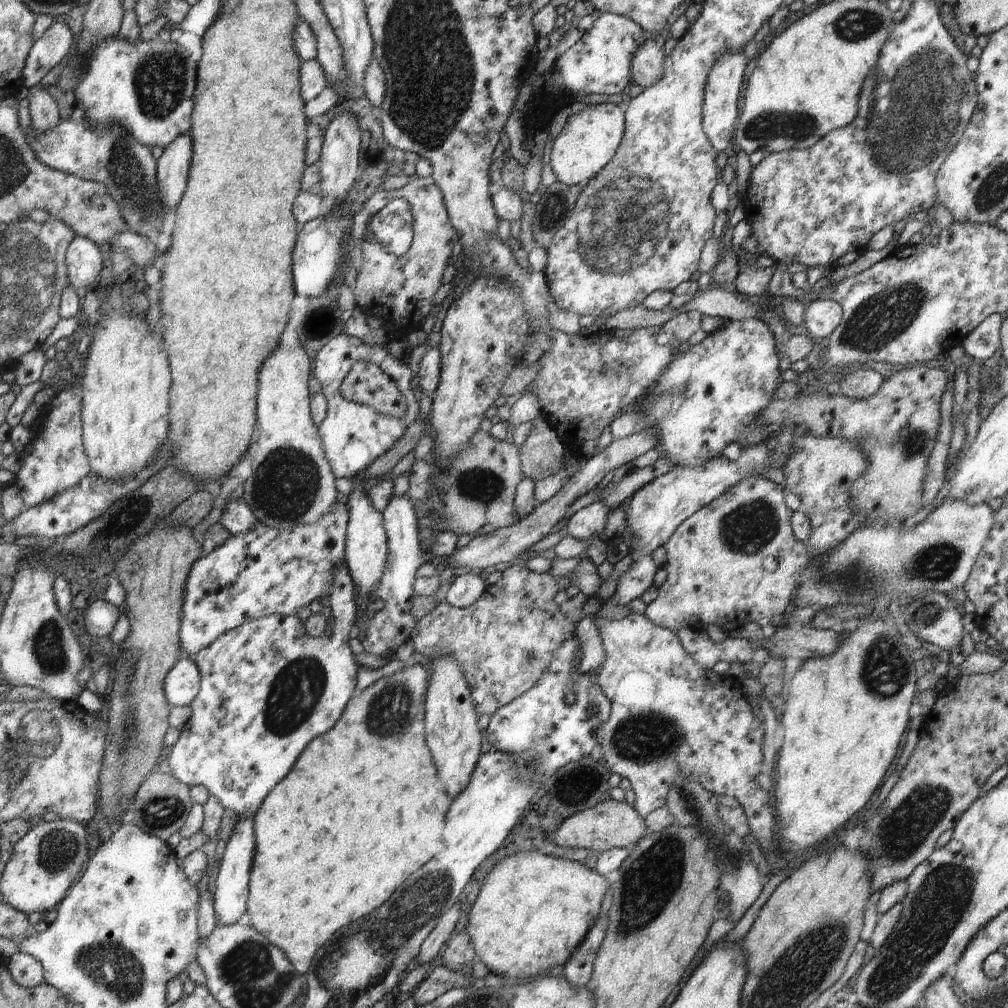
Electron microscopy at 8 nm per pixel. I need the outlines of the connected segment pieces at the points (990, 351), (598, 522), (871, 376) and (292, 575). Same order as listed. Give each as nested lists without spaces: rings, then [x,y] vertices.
[[[998,313],[985,318],[966,338],[961,341],[969,360],[980,358],[993,363],[994,352],[1001,347],[1001,324],[1004,318]]]
[[[596,501],[577,511],[569,518],[567,534],[581,541],[592,542],[595,537],[604,537],[606,518],[612,510]]]
[[[858,368],[839,380],[837,391],[854,400],[867,399],[878,392],[882,381],[882,375],[874,369]]]
[[[338,501],[316,522],[299,524],[288,530],[278,530],[257,520],[246,532],[230,535],[224,544],[196,560],[184,585],[179,628],[181,651],[193,657],[225,632],[249,620],[270,615],[296,615],[298,608],[330,596],[333,571],[345,562],[348,521],[349,508]]]

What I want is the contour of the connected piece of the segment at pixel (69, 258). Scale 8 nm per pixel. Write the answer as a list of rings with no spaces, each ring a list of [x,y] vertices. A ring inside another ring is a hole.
[[[75,235],[74,240],[68,245],[65,252],[65,263],[67,266],[67,277],[73,290],[85,286],[86,288],[93,288],[98,283],[101,283],[105,275],[108,265],[102,261],[100,250],[95,242],[89,238]]]

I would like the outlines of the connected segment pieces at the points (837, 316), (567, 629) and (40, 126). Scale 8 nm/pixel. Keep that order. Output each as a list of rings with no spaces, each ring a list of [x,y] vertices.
[[[817,298],[805,307],[804,322],[810,337],[829,337],[842,320],[843,310],[835,300]]]
[[[524,559],[503,567],[502,577],[493,585],[488,585],[484,594],[468,608],[453,607],[441,600],[432,612],[416,622],[418,632],[414,636],[414,648],[429,660],[434,655],[452,655],[460,665],[466,682],[471,688],[472,700],[477,715],[493,715],[499,708],[516,700],[528,692],[548,668],[555,652],[567,640],[576,636],[574,620],[566,617],[560,606],[554,602],[554,596],[559,590],[566,590],[576,584],[580,586],[600,588],[602,580],[598,576],[597,566],[588,559],[579,559],[576,572],[568,578],[557,579],[550,573],[535,573],[525,567]]]
[[[39,84],[31,87],[28,92],[32,127],[44,134],[61,120],[56,98]]]

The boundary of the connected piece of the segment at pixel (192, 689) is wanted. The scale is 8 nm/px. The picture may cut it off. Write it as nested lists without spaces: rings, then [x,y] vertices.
[[[192,658],[182,659],[168,671],[164,692],[172,707],[188,706],[198,694],[201,676]]]

